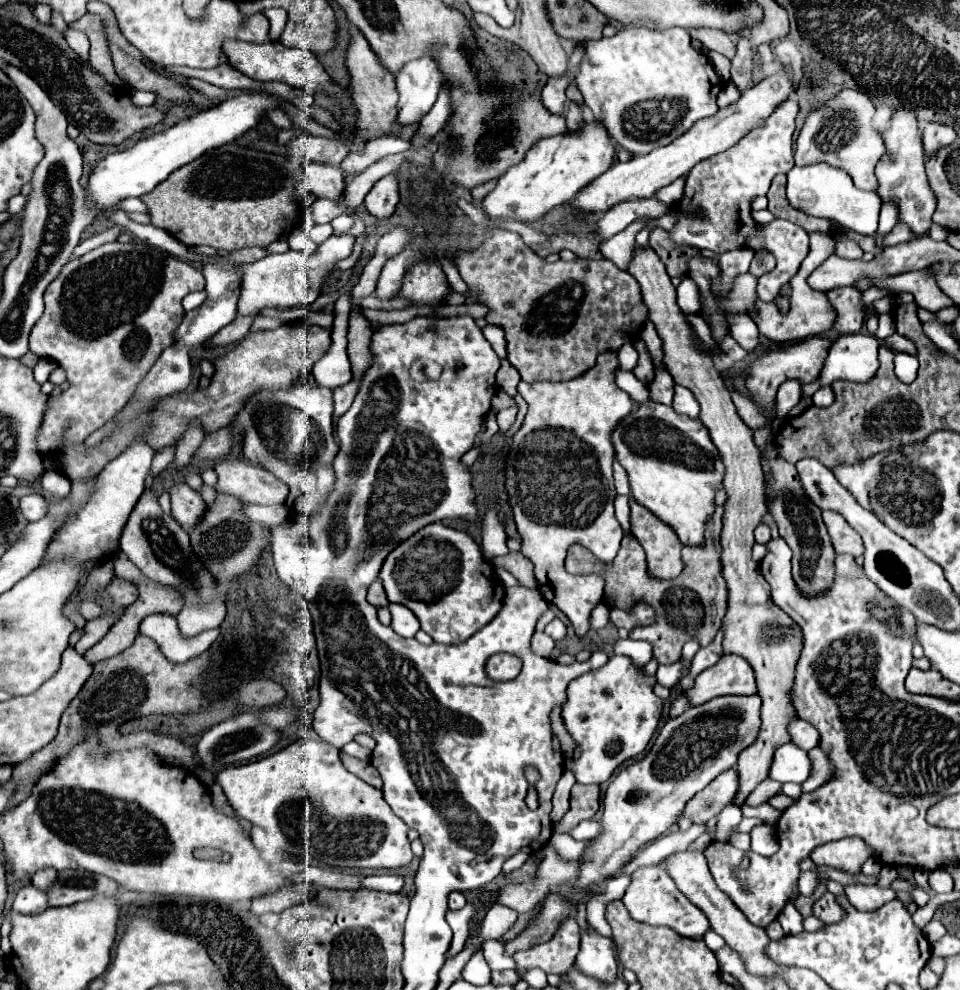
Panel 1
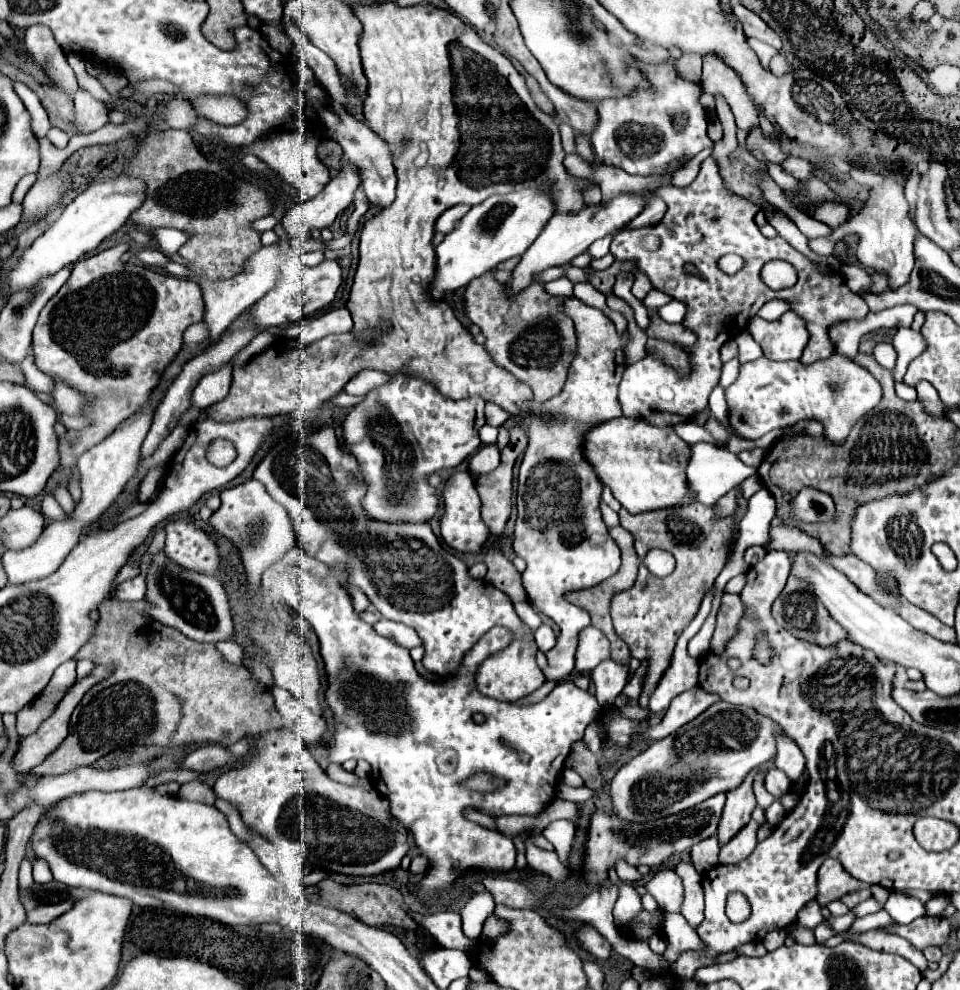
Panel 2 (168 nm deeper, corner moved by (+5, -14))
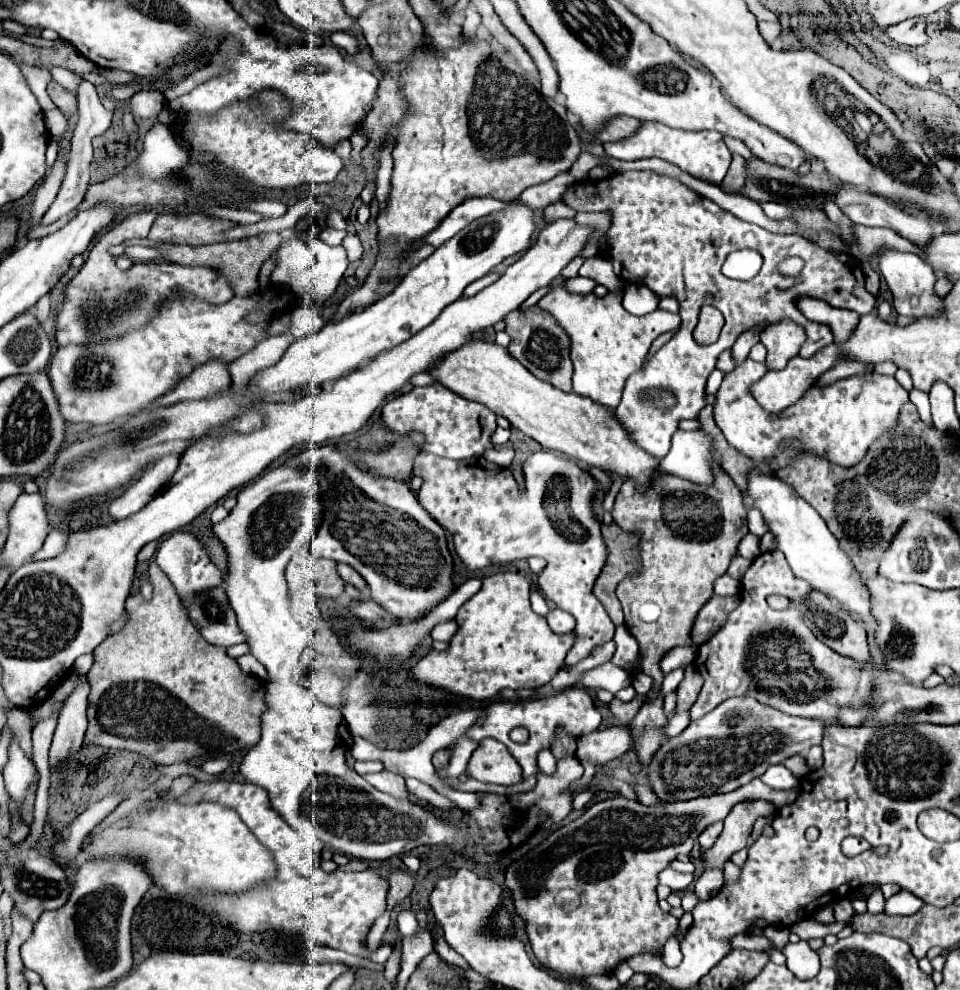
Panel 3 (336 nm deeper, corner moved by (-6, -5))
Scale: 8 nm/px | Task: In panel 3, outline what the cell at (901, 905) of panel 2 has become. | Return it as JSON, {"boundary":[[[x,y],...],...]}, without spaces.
{"boundary":[[[906,889],[898,891],[890,899],[886,899],[886,911],[888,915],[914,915],[918,913],[926,903],[920,897],[914,897],[914,893],[908,893]]]}

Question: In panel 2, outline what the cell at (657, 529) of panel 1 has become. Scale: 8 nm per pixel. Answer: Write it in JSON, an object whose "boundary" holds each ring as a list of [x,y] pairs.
{"boundary":[[[699,502],[661,508],[635,516],[621,508],[619,522],[635,536],[635,550],[639,558],[645,558],[651,548],[661,548],[671,552],[677,560],[673,574],[669,574],[667,578],[653,576],[641,564],[635,586],[611,598],[611,618],[617,636],[627,642],[633,658],[639,658],[641,662],[649,664],[643,680],[643,692],[639,698],[639,706],[647,708],[651,692],[655,690],[657,682],[671,664],[677,638],[695,618],[703,596],[723,570],[731,552],[731,544],[737,540],[739,524],[733,516],[715,518],[713,506],[703,506]]]}

